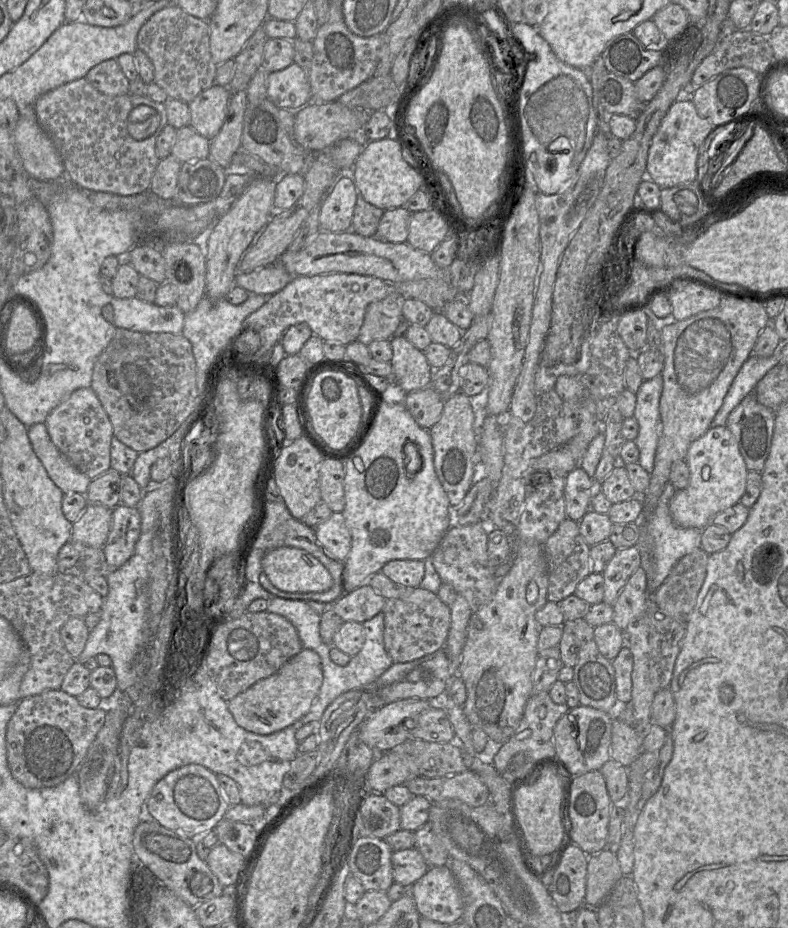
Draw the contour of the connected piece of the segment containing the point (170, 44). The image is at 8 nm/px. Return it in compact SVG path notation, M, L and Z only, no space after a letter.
M176 3L155 12L140 28L137 35L137 48L144 51L154 66L154 82L169 97L189 103L203 90L215 83L217 65L210 52L210 28L207 20L188 14Z

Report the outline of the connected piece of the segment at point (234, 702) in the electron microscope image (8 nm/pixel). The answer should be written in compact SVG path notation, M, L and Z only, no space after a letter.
M303 648L276 673L264 678L227 702L235 722L246 731L269 735L297 723L305 716L323 682L320 656Z

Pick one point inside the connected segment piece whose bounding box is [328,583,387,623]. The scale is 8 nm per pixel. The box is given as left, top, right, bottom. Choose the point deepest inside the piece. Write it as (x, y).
(362, 604)

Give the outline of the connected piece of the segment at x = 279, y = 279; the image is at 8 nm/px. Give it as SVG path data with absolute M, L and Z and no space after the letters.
M272 264L248 273L238 272L235 285L249 293L272 296L287 286L293 277L281 264Z

